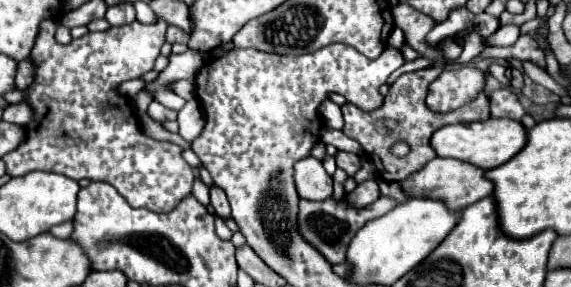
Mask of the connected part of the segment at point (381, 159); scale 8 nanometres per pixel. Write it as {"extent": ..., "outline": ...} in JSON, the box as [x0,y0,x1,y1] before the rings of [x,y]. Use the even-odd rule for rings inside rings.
{"extent":[342,65,490,181],"outline":[[[434,65],[434,67],[422,69],[422,71],[400,75],[392,83],[392,87],[384,99],[384,105],[372,113],[364,113],[348,103],[342,107],[342,115],[344,115],[344,123],[346,123],[344,133],[362,145],[362,149],[368,153],[370,161],[376,163],[380,179],[384,179],[384,181],[404,181],[412,173],[420,171],[430,159],[434,159],[436,153],[430,145],[430,137],[436,129],[450,125],[450,123],[472,123],[472,121],[482,121],[482,119],[490,117],[490,101],[488,101],[486,93],[478,93],[478,97],[470,105],[464,105],[450,113],[434,113],[432,109],[428,109],[426,93],[428,93],[428,85],[434,81],[436,71],[442,71],[442,65]],[[396,141],[406,141],[410,145],[410,151],[406,157],[392,155],[390,147]]]}

